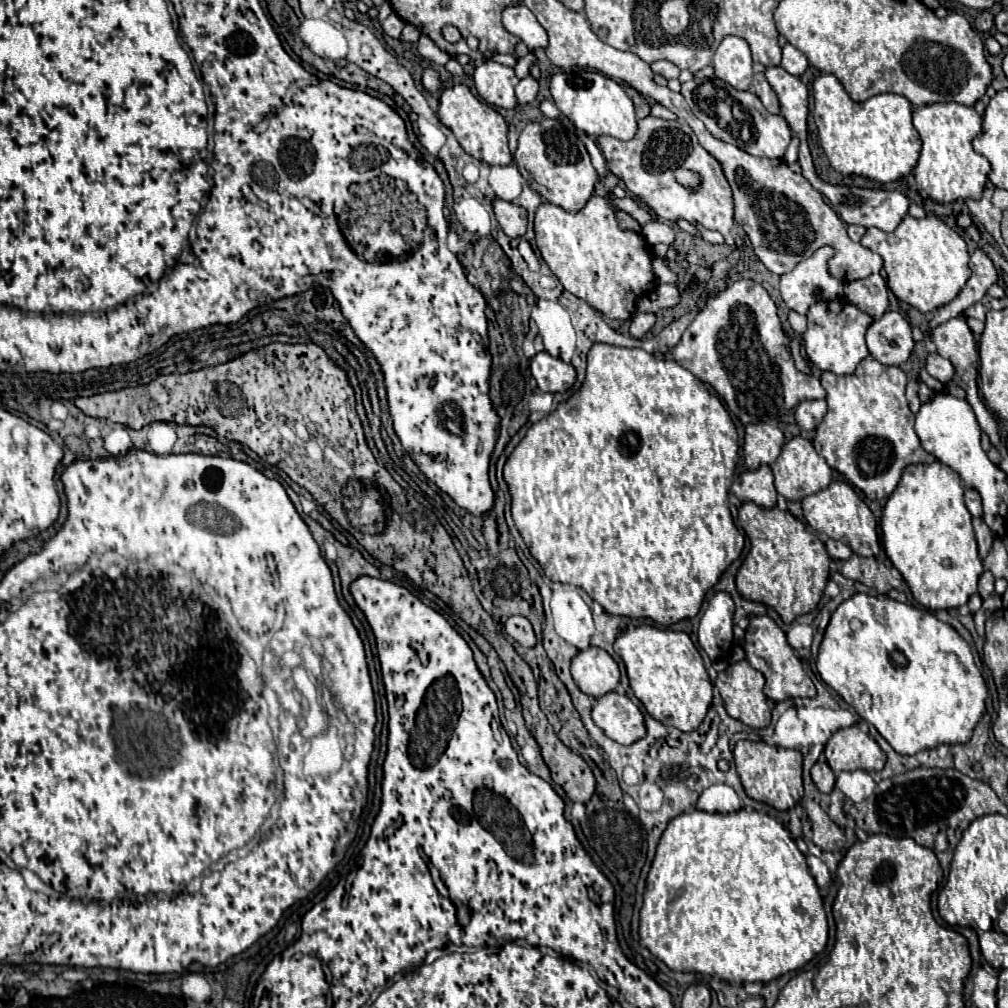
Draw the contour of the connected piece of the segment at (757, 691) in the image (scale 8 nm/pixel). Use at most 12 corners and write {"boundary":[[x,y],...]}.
{"boundary":[[748,661],[728,665],[714,685],[730,717],[770,725],[764,675]]}

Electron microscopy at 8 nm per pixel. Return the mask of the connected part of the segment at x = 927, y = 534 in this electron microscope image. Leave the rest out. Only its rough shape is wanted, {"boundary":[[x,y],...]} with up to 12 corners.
{"boundary":[[908,465],[882,545],[926,610],[984,573],[960,475]]}

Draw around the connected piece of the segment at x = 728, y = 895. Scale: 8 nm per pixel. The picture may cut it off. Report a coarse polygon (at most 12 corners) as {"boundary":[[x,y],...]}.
{"boundary":[[770,815],[662,833],[640,945],[672,971],[768,983],[828,941]]}

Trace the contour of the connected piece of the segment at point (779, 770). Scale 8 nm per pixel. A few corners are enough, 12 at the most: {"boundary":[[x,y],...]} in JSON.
{"boundary":[[738,741],[748,797],[780,811],[804,793],[802,753]]}

